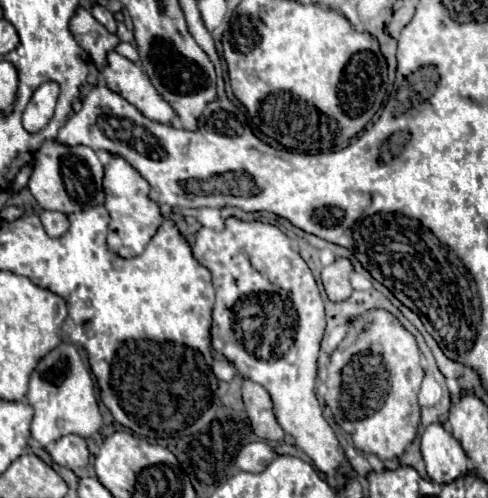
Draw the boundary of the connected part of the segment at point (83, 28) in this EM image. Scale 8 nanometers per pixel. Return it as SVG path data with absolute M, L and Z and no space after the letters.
M78 8L76 16L70 22L70 30L76 38L76 42L92 56L94 64L102 72L108 62L106 56L108 52L114 52L116 46L120 44L120 38L112 32L108 32L88 10Z

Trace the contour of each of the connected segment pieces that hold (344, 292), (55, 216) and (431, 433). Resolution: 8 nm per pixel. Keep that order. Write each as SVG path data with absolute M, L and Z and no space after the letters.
M338 258L326 268L322 268L324 290L332 302L342 302L352 294L352 286L350 286L352 270L354 268L348 258Z
M44 210L40 214L40 220L44 224L44 230L48 232L48 236L52 238L58 238L62 236L66 230L68 230L68 216L62 214L62 212L50 212L50 210Z
M442 424L426 426L422 434L422 458L434 482L452 482L468 470L468 456L462 444Z

